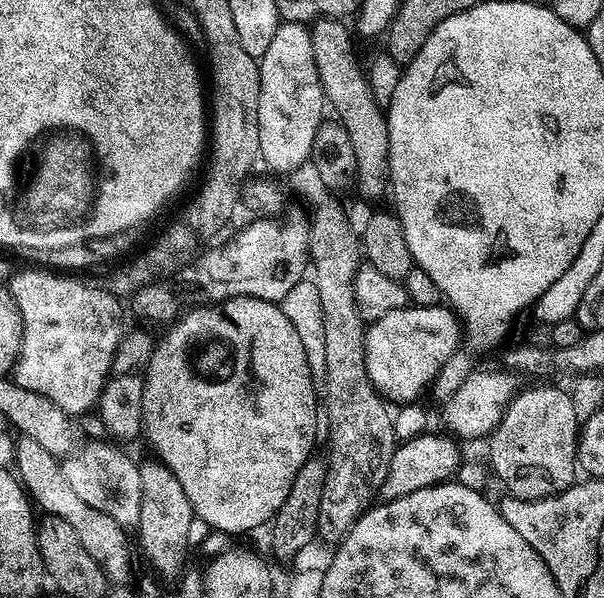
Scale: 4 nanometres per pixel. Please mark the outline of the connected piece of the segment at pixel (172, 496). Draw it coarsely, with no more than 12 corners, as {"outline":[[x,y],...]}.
{"outline":[[159,458],[139,461],[144,556],[175,581],[194,517]]}

